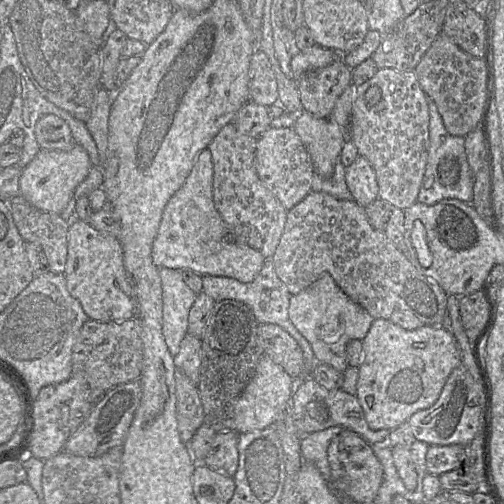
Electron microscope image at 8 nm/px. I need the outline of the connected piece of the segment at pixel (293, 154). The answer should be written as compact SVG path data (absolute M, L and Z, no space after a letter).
M271 126L257 138L255 167L260 180L286 210L294 207L312 191L314 166L306 147L293 128Z

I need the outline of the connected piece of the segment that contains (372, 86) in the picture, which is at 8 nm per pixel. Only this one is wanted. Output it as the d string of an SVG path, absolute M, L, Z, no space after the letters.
M380 68L372 78L355 85L355 99L347 137L355 144L359 155L365 157L374 168L379 198L403 210L418 201L429 153L429 107L415 70Z

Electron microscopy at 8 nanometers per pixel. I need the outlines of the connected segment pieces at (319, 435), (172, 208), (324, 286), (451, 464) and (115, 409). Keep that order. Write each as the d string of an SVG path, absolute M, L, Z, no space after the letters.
M341 426L312 432L301 438L301 454L303 460L313 464L321 473L325 481L331 483L331 468L328 461L328 446L332 439L344 430Z
M208 148L202 150L183 185L167 202L152 245L156 267L190 269L196 273L253 281L266 258L256 249L237 242L225 226L213 200L213 162Z
M323 273L306 289L291 295L288 315L296 329L310 343L317 360L341 373L349 367L347 344L354 339L363 340L374 320L363 307L340 289L329 273Z
M462 444L430 445L426 454L428 473L440 476L462 467L466 459L466 446Z
M140 380L119 384L108 390L89 416L66 441L63 451L82 457L97 457L115 446L123 446L142 395Z

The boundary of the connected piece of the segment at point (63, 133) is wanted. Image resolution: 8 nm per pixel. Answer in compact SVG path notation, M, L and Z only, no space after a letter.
M54 114L41 116L34 133L41 149L69 150L75 144L68 124Z

